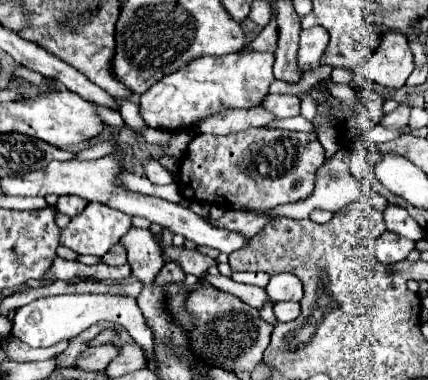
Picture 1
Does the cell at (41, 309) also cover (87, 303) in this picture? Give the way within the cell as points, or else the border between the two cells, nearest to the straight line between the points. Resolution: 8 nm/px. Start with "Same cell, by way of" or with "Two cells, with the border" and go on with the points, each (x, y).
Same cell, by way of (64, 313)

